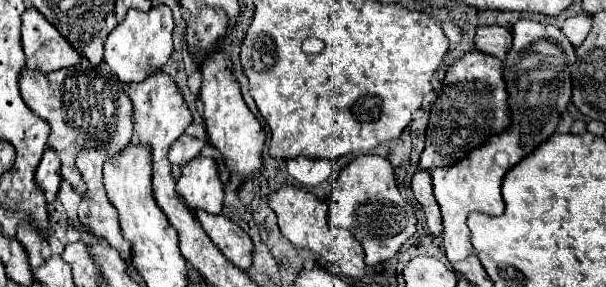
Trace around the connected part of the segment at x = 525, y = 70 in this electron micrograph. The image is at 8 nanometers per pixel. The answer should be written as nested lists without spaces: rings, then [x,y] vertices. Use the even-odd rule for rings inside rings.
[[[528,17],[516,21],[512,37],[514,45],[508,51],[502,67],[504,81],[510,93],[508,105],[512,111],[512,127],[502,135],[494,135],[484,147],[474,149],[456,165],[432,171],[434,197],[442,211],[444,251],[450,263],[462,261],[464,257],[470,257],[474,253],[470,243],[470,229],[466,225],[468,213],[504,213],[504,199],[500,193],[502,177],[512,165],[516,165],[516,161],[526,157],[534,147],[554,135],[556,123],[560,121],[562,111],[564,107],[568,107],[572,97],[570,67],[576,61],[576,53],[568,37],[556,25],[544,25]]]

